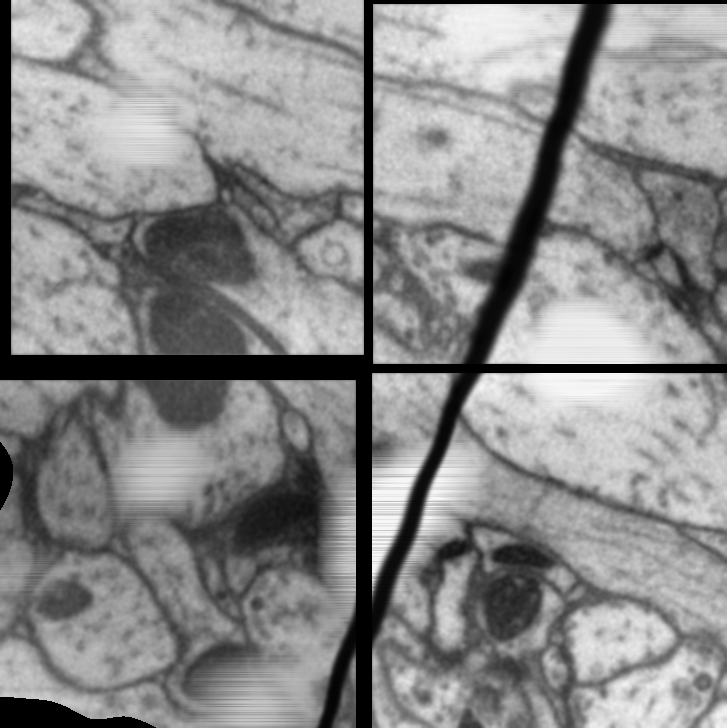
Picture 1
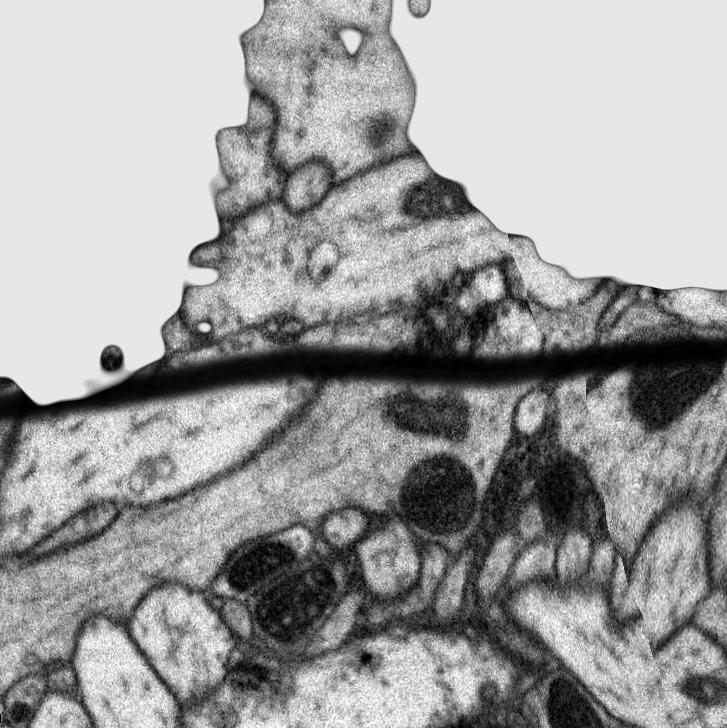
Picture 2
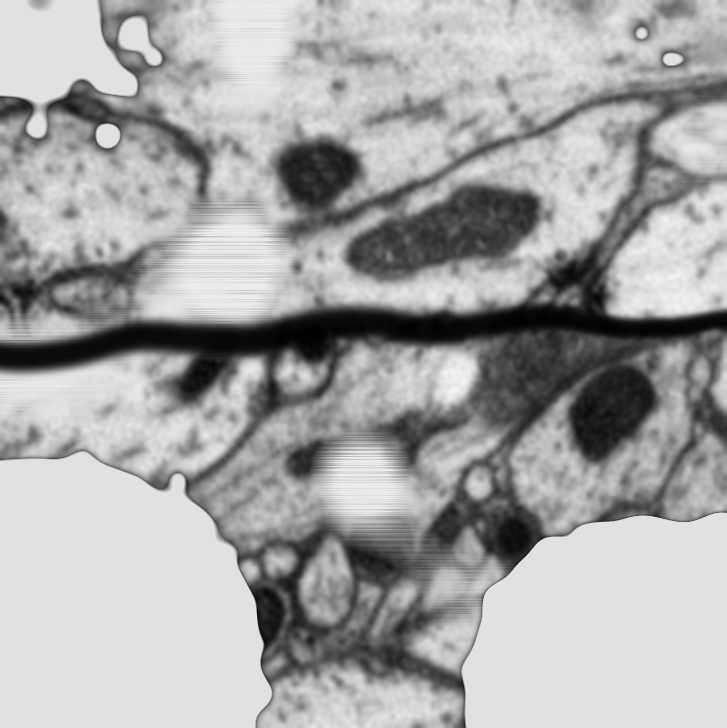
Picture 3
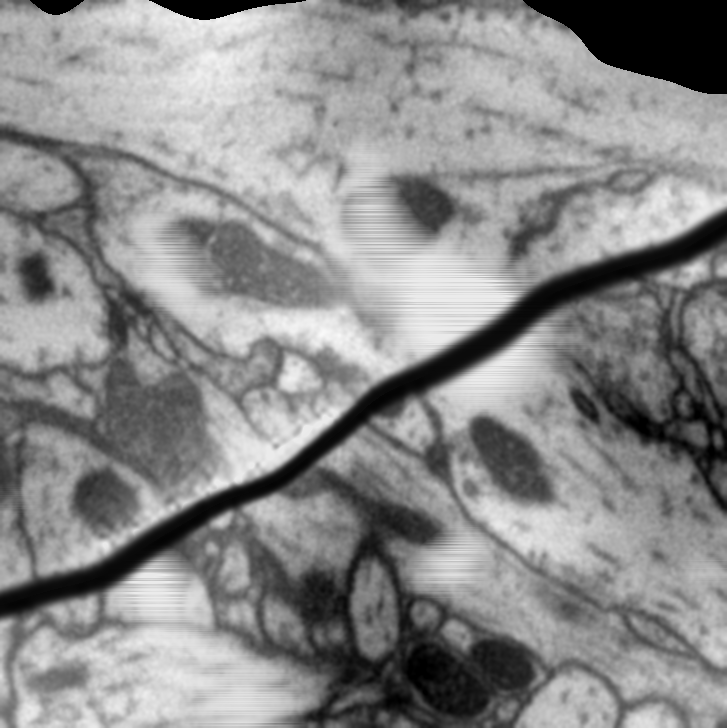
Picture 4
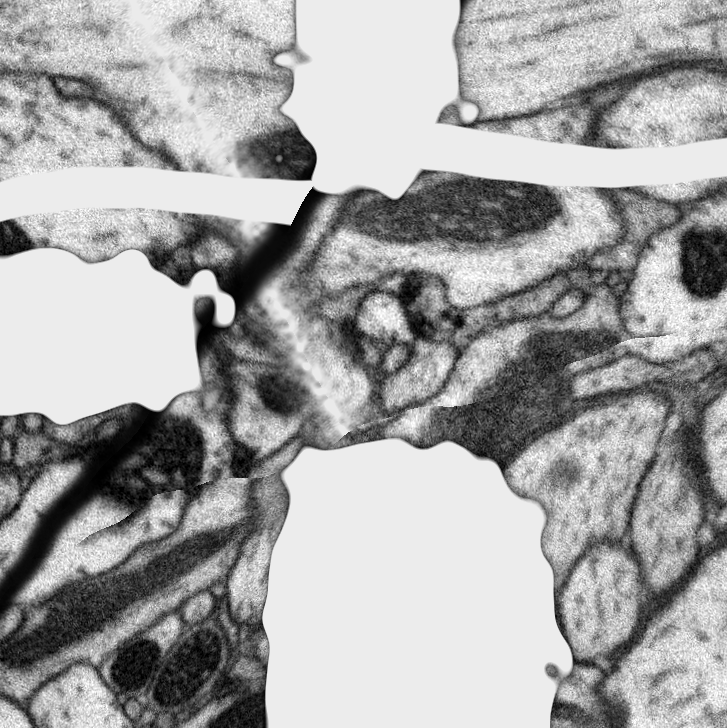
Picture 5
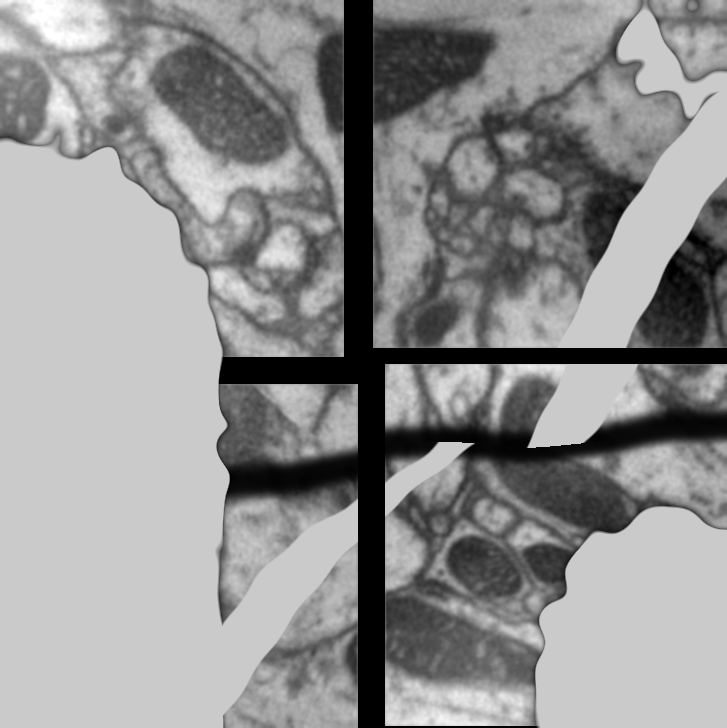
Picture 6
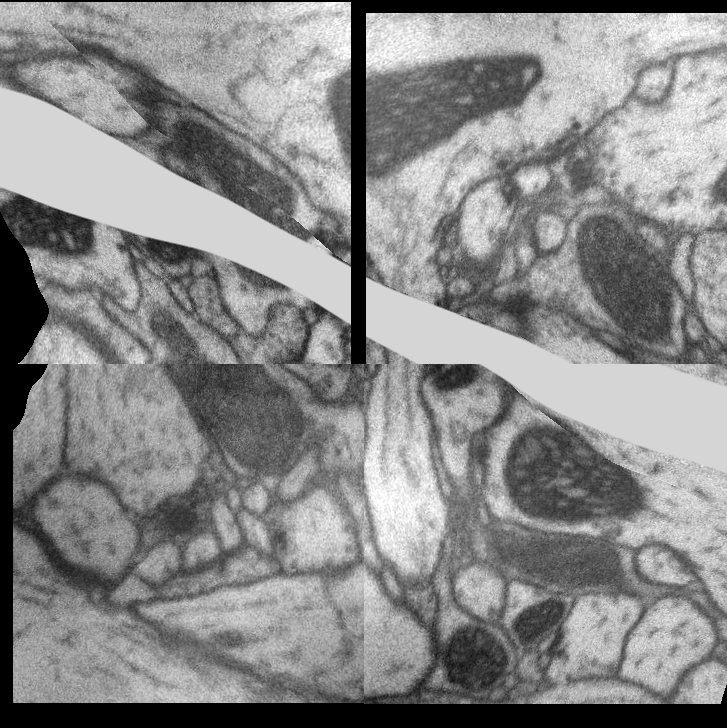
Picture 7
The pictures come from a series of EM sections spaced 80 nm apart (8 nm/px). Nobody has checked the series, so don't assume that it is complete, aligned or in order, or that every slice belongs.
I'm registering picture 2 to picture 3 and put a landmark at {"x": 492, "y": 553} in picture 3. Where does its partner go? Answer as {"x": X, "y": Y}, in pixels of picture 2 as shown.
{"x": 546, "y": 498}

